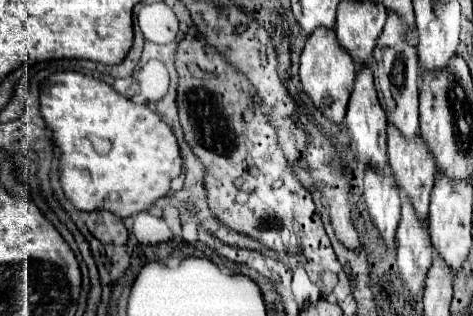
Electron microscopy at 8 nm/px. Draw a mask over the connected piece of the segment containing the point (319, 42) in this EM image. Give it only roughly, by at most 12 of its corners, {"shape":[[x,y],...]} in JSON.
{"shape":[[335,32],[307,40],[303,92],[333,124],[345,118],[357,68]]}

